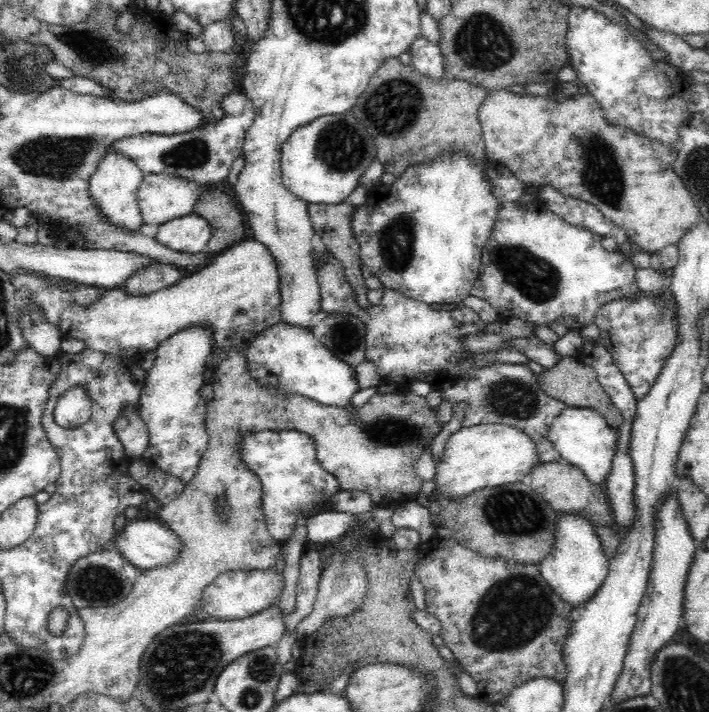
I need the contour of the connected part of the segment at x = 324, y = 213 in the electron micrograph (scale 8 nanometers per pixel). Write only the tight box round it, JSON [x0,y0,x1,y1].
[308,203,372,310]

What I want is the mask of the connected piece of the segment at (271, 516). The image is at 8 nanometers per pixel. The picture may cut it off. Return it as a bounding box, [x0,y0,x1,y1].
[242,430,339,543]

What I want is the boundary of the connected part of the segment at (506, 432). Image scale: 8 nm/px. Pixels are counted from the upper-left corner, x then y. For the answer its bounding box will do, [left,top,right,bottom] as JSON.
[435,423,541,497]

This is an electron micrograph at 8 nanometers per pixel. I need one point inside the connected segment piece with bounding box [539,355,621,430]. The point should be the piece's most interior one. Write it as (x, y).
(576, 384)

